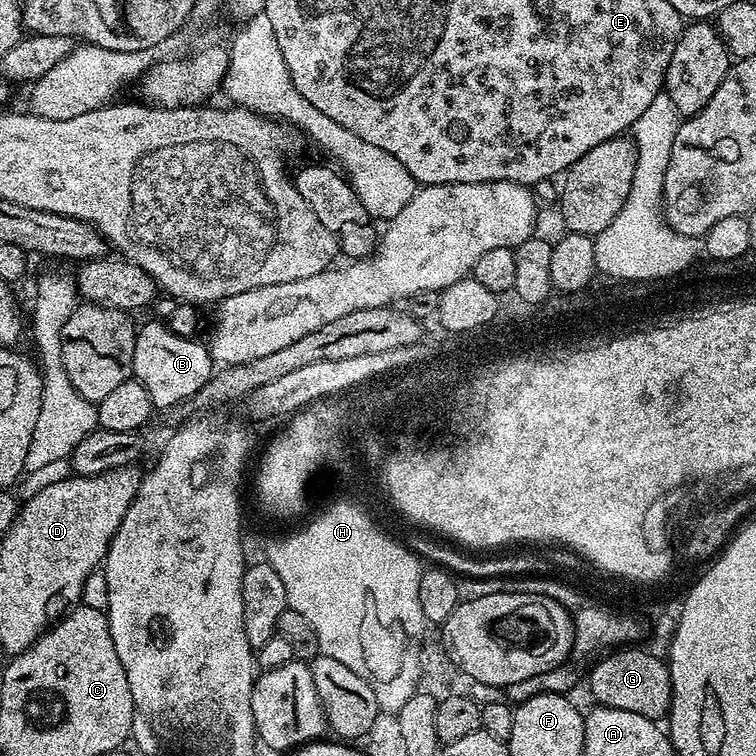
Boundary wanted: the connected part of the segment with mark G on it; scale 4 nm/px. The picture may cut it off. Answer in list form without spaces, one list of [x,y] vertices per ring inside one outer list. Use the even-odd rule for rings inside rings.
[[[625,646],[597,659],[587,673],[587,684],[597,705],[630,710],[630,714],[642,714],[642,718],[657,722],[663,721],[668,715],[672,701],[670,670],[663,659],[655,657],[643,647]]]

